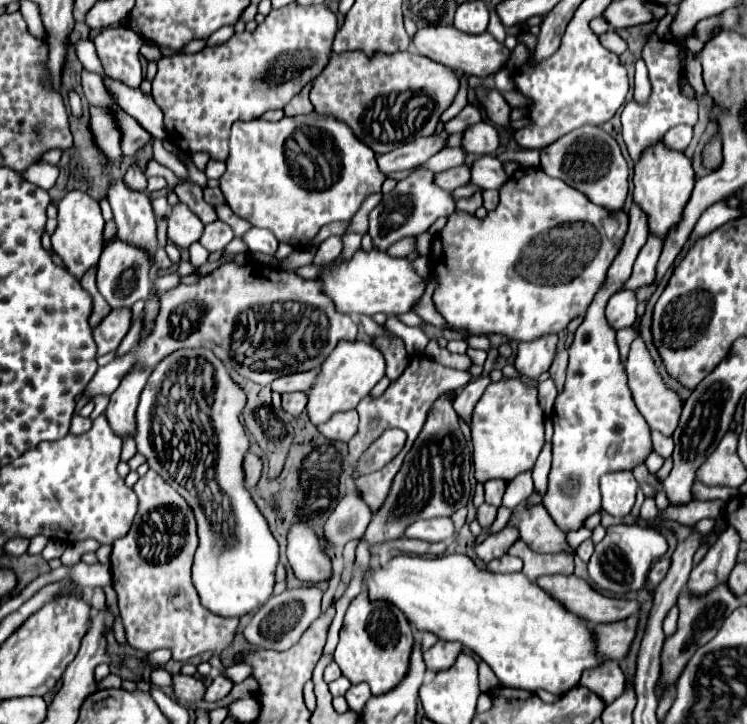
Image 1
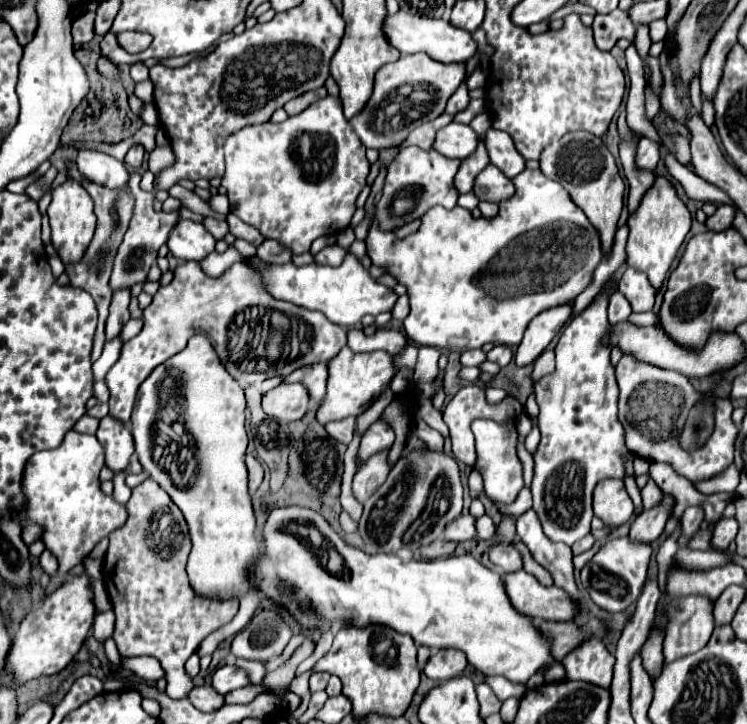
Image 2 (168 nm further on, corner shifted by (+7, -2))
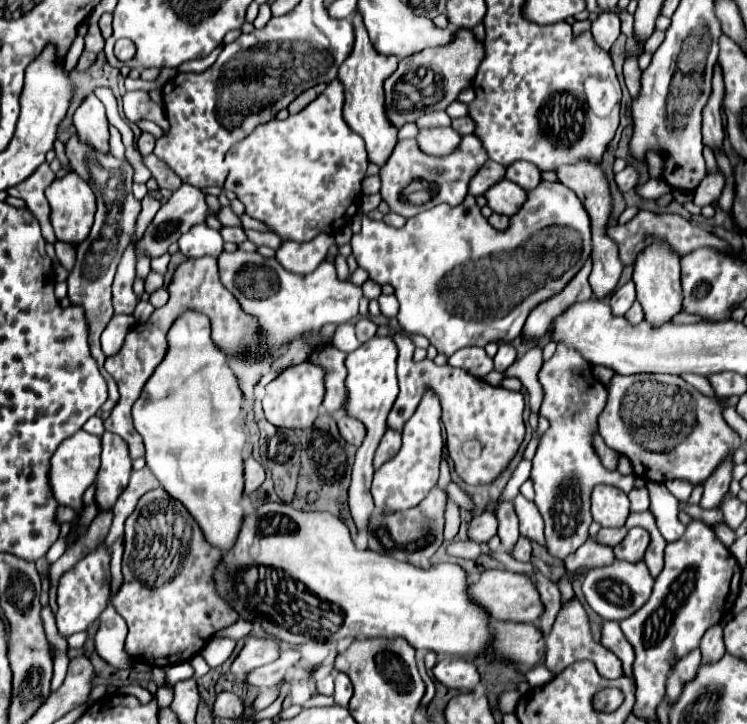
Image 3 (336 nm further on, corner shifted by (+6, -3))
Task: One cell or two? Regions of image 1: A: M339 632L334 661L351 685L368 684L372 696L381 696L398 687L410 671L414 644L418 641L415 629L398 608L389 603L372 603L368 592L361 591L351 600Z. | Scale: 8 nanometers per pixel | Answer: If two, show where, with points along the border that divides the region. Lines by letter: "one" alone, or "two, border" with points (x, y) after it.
A: one

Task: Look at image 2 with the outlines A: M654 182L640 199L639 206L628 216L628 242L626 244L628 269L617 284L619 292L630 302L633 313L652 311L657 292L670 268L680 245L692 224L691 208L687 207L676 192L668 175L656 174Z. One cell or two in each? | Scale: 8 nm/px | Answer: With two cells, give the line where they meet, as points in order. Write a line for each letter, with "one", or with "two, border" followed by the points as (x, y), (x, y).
A: two, border (628, 267), (631, 266), (640, 270), (657, 291)

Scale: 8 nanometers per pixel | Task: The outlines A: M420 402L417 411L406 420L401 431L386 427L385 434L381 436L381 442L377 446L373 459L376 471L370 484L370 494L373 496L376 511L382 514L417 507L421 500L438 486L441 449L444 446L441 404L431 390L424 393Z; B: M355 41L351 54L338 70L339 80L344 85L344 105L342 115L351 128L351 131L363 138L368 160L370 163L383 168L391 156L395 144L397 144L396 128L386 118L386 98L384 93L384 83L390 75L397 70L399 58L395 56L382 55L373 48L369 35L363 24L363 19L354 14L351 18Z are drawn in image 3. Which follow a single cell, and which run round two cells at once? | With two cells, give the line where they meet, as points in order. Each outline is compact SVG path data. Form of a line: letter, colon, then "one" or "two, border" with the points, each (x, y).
A: two, border (400, 431), (401, 443), (398, 451), (389, 460), (386, 460), (376, 468)
B: one

